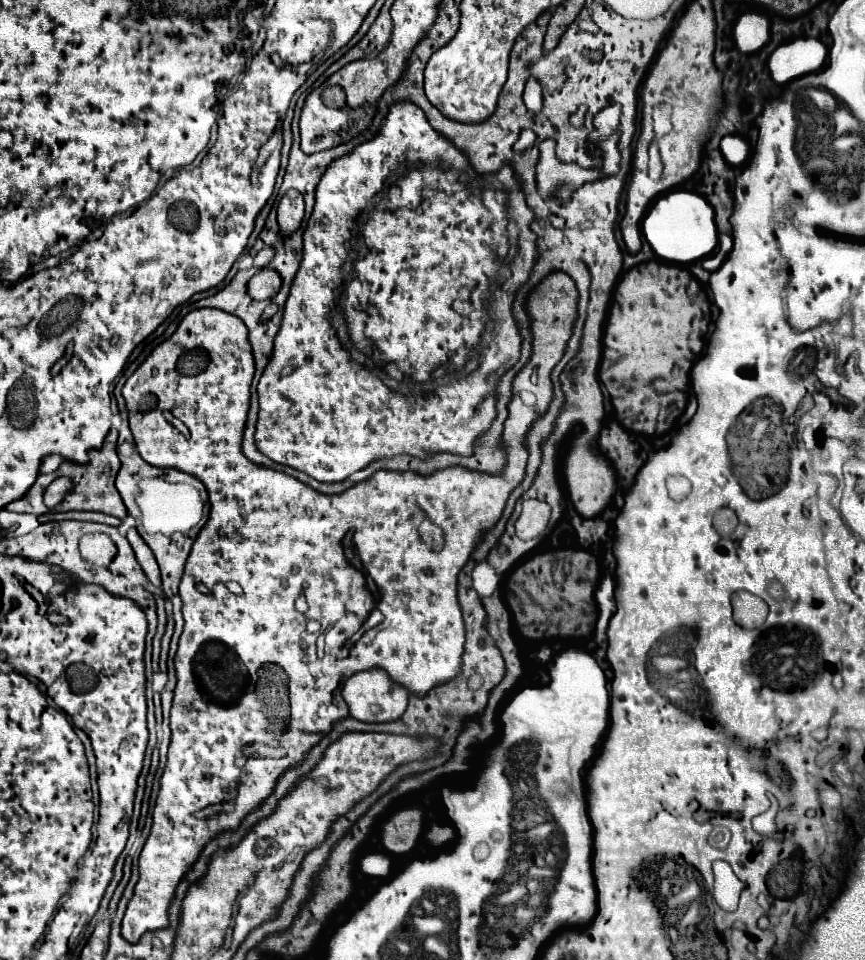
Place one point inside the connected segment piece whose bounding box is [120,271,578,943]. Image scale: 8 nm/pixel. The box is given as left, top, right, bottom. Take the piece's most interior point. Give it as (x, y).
(187, 403)

